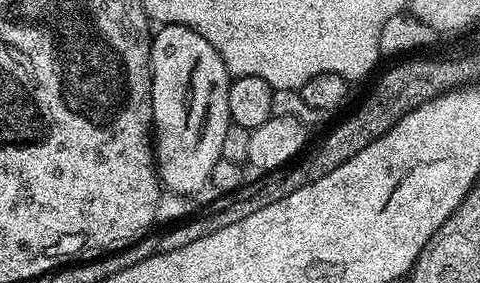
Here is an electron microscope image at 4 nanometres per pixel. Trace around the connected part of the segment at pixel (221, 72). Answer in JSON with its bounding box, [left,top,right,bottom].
[152,25,230,198]

